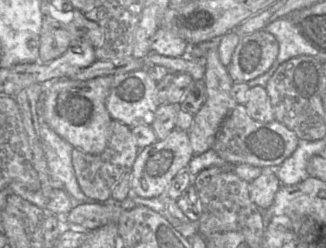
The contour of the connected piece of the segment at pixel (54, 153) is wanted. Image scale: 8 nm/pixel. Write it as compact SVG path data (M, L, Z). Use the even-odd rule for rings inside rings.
M39 118L39 140L50 176L63 183L63 190L76 203L92 203L93 201L86 197L77 182L71 160L73 146L61 138L41 118Z

